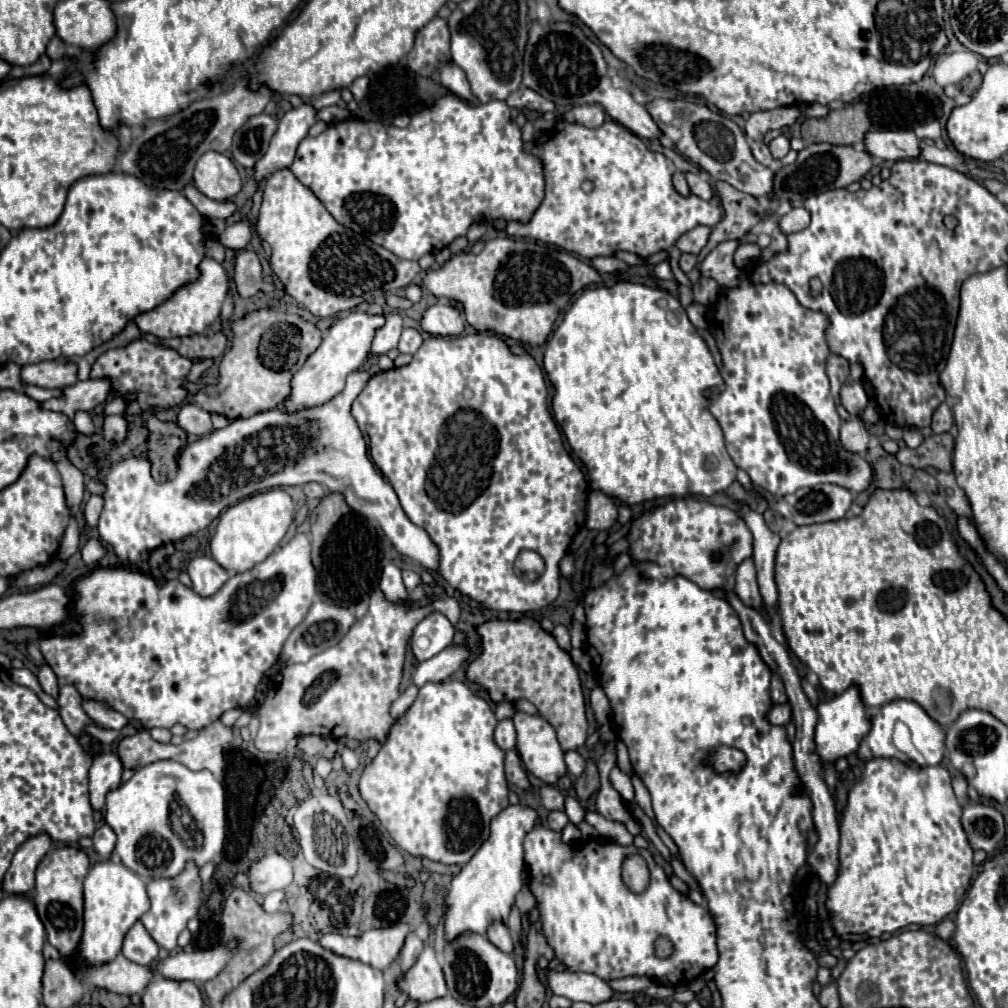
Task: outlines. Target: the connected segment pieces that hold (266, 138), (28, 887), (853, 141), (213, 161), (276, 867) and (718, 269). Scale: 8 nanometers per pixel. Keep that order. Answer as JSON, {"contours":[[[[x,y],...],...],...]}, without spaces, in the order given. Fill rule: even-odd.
{"contours":[[[[265,112],[249,118],[233,136],[233,144],[229,148],[233,162],[243,168],[253,168],[269,148],[275,130],[277,122]]],[[[37,834],[25,840],[19,850],[15,852],[11,866],[3,878],[3,890],[5,892],[25,892],[33,894],[35,888],[35,870],[43,856],[51,848],[51,836],[49,834]]],[[[855,102],[849,108],[831,110],[825,118],[805,118],[801,124],[801,138],[805,144],[845,144],[861,146],[871,128],[867,106]]],[[[205,152],[193,172],[193,184],[211,200],[225,202],[241,190],[241,178],[233,162],[221,152]]],[[[271,854],[261,858],[249,868],[251,890],[267,894],[273,890],[283,890],[293,882],[293,866],[281,854]]],[[[721,242],[703,262],[701,272],[719,282],[723,290],[737,288],[741,284],[741,270],[733,264],[733,252],[737,250],[737,242]]]]}

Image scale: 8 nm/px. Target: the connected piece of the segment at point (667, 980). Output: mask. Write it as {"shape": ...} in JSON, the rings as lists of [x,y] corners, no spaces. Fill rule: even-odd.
{"shape":[[[537,824],[525,836],[525,864],[531,876],[531,892],[539,902],[543,932],[549,944],[555,950],[555,956],[569,968],[591,972],[603,980],[611,978],[625,978],[625,976],[649,976],[665,986],[687,986],[695,978],[699,978],[705,970],[717,964],[717,924],[711,912],[703,906],[693,904],[689,898],[681,896],[665,876],[663,868],[655,864],[653,856],[647,850],[639,850],[635,846],[619,846],[615,842],[599,840],[581,840],[575,846],[561,844],[561,834],[553,832],[541,824]],[[629,856],[643,856],[649,872],[651,882],[641,892],[635,894],[625,888],[621,878],[621,864]],[[549,876],[549,884],[541,884],[541,878]],[[659,936],[667,936],[673,942],[673,954],[667,960],[655,958],[653,942]]]}

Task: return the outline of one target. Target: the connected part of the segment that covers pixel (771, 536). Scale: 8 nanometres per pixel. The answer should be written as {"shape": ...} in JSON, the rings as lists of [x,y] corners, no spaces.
{"shape":[[[737,502],[739,512],[743,520],[747,522],[747,528],[753,534],[753,562],[757,568],[757,580],[759,580],[759,590],[761,598],[765,604],[765,612],[769,616],[775,614],[775,604],[777,604],[777,586],[773,580],[773,564],[775,564],[775,552],[781,542],[779,534],[771,532],[769,526],[765,524],[765,518],[751,510],[747,504]]]}

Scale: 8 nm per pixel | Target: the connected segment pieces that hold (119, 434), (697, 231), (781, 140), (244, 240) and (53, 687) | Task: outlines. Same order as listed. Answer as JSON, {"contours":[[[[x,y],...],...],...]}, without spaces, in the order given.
{"contours":[[[[125,414],[105,418],[105,440],[123,442],[127,430],[129,430],[129,420],[125,418]]],[[[697,226],[693,230],[689,230],[685,236],[681,236],[681,240],[677,240],[677,248],[681,252],[691,252],[691,254],[699,254],[701,248],[707,244],[711,234],[709,226]]],[[[787,136],[775,138],[775,140],[771,140],[769,148],[771,148],[773,158],[779,158],[779,160],[781,160],[781,158],[785,158],[787,152],[789,152],[789,138],[787,138]]],[[[237,222],[237,224],[231,224],[223,230],[219,242],[225,246],[225,248],[231,248],[231,250],[239,250],[247,246],[251,242],[251,228],[243,222]]],[[[43,666],[43,668],[39,670],[37,680],[39,680],[39,684],[41,684],[41,688],[43,688],[43,692],[45,692],[45,694],[51,694],[53,698],[57,698],[57,696],[59,696],[57,676],[53,674],[53,670],[51,670],[49,666]]]]}

